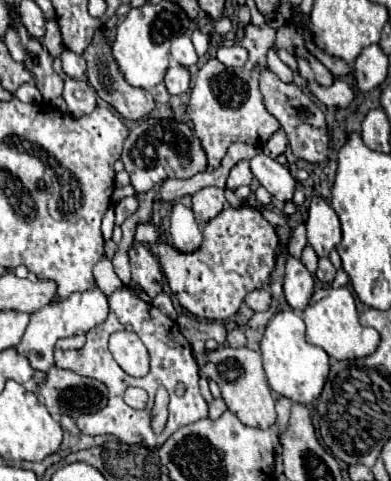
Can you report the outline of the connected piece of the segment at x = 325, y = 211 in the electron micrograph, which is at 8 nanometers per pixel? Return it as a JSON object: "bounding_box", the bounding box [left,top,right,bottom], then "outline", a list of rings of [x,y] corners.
{"bounding_box":[307,198,341,256],"outline":[[[311,198],[309,202],[307,240],[317,256],[329,256],[329,252],[341,242],[339,218],[323,198]]]}

